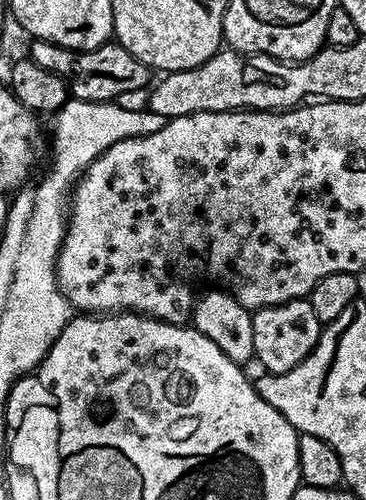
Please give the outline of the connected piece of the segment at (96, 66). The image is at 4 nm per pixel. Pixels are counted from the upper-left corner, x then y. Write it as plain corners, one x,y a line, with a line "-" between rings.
36,40
31,43
30,57
42,68
53,70
60,75
68,83
73,98
111,102
122,92
131,92
149,85
150,67
142,64
142,60
138,60
130,51
118,44
105,44
97,50
81,52
68,50
64,46
55,46
53,42

